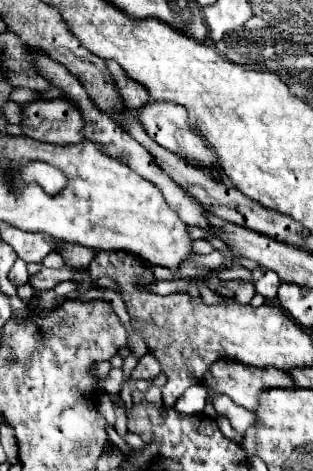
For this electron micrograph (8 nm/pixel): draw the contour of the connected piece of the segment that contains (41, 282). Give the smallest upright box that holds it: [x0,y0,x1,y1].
[30,265,74,291]

